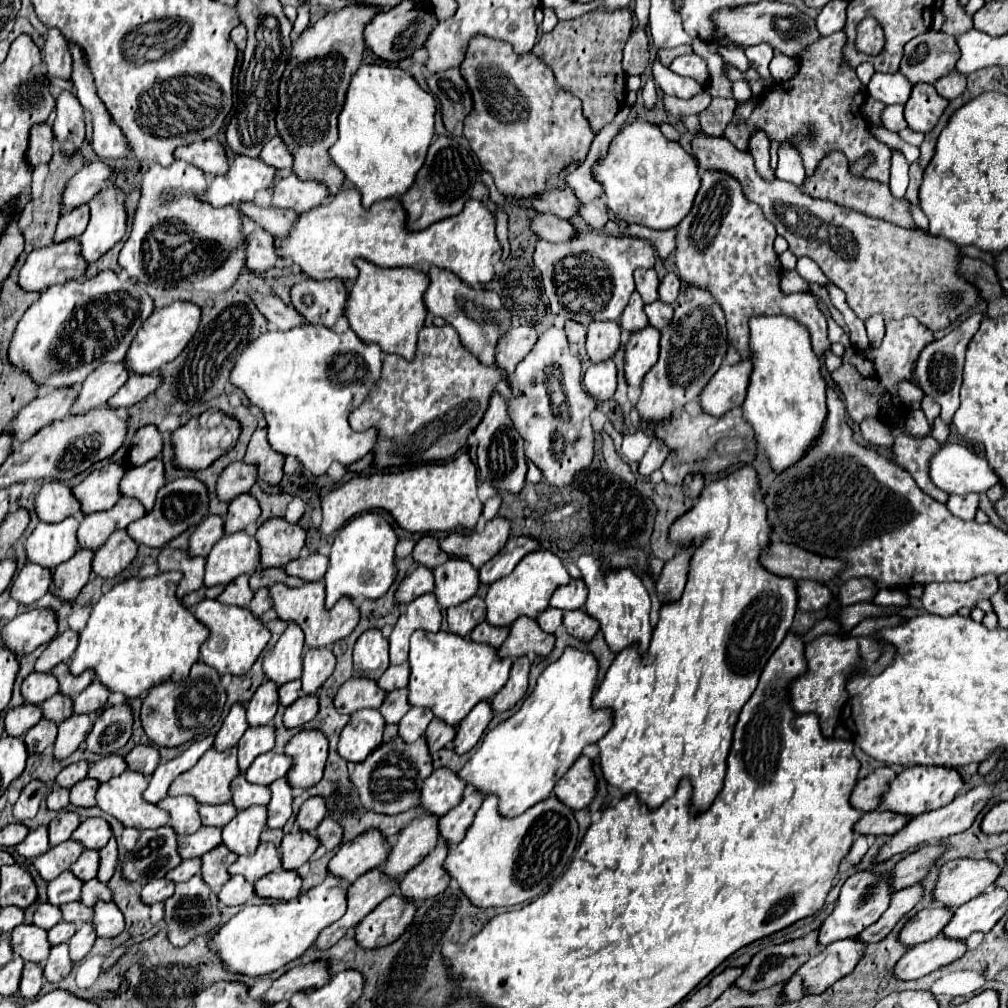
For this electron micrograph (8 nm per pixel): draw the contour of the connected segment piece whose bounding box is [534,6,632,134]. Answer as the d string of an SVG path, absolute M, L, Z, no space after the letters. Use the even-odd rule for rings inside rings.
M600 6L586 12L584 16L572 20L560 20L552 32L542 34L542 38L534 44L534 54L540 56L554 70L556 82L582 100L584 116L596 134L614 120L616 112L622 108L626 100L626 74L622 70L622 48L630 34L632 34L632 14L628 8L608 10Z

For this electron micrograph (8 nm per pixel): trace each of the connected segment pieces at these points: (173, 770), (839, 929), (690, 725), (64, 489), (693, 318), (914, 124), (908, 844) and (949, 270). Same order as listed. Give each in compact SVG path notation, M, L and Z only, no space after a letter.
M206 736L198 742L194 742L188 750L184 750L184 754L180 754L178 758L174 760L168 760L164 764L158 764L158 768L154 770L154 774L150 776L150 782L148 782L148 788L144 790L142 798L150 804L158 804L162 798L168 796L168 788L170 784L174 782L174 778L178 778L182 772L190 770L198 760L200 756L212 748L212 742L214 742L214 736Z
M856 872L854 876L850 876L844 882L834 912L824 920L822 928L818 930L818 944L828 946L836 940L856 938L864 928L868 928L882 916L882 912L890 904L890 896L892 896L892 892L888 888L888 874L874 876L872 872Z
M744 466L738 472L734 472L734 474L726 476L726 478L722 478L722 480L716 480L716 482L704 486L698 504L690 512L686 512L682 518L678 518L676 524L670 530L670 540L678 542L680 546L688 544L690 540L696 540L696 538L704 538L704 542L702 542L700 548L696 548L696 552L692 556L692 562L690 562L690 580L686 584L682 600L678 600L678 604L662 606L662 610L660 610L660 622L658 622L658 626L652 632L648 654L646 656L638 656L638 652L634 652L634 648L626 648L626 652L622 652L622 656L616 656L616 660L610 666L610 670L606 672L604 682L600 684L598 692L594 694L594 702L592 702L594 708L598 708L598 710L604 708L604 710L612 712L612 728L606 732L604 738L598 740L600 768L602 768L606 784L608 786L616 786L622 796L636 794L642 804L646 804L650 810L656 810L658 806L662 806L664 800L674 796L680 780L688 778L688 780L692 780L690 784L694 788L692 796L690 796L690 814L692 816L696 816L698 812L706 812L712 806L712 802L718 796L718 792L722 790L722 782L724 782L724 774L726 774L726 756L730 752L732 732L734 732L734 726L738 722L740 710L748 702L748 698L752 696L766 660L772 656L772 652L778 648L778 644L788 634L788 628L792 626L792 618L796 614L796 600L798 600L798 596L794 592L794 580L774 576L774 574L766 572L758 564L758 548L762 548L762 544L766 544L766 540L770 540L770 524L766 520L764 496L758 490L758 476L756 476L756 470L752 466Z
M50 480L44 482L34 500L34 512L40 522L56 524L68 516L80 518L78 500L74 500L70 488L64 482Z
M690 284L676 298L674 316L670 328L660 338L660 358L650 368L642 382L642 396L638 404L640 418L644 422L660 422L676 408L682 408L690 400L698 398L698 392L708 384L726 354L726 320L722 306L714 300L708 288Z
M914 84L910 100L906 102L904 116L912 130L926 134L938 124L938 118L942 116L946 106L948 100L942 98L932 88L932 84Z
M994 784L992 786L978 786L978 788L972 788L968 790L966 794L958 794L950 804L938 808L938 810L932 810L932 812L924 812L922 816L914 816L900 832L896 832L894 836L890 836L886 840L886 844L880 848L880 852L876 854L876 858L872 860L872 864L880 864L880 862L886 862L888 858L892 858L894 854L900 854L900 852L906 852L910 848L916 848L916 846L922 846L922 844L932 844L932 842L938 842L938 840L944 840L952 834L958 834L958 832L964 832L966 828L970 828L970 824L974 822L976 814L990 802L992 798L992 790L994 790Z
M700 132L694 136L692 148L704 170L726 172L740 182L744 196L750 202L756 202L766 218L776 226L776 232L786 238L790 244L788 250L796 258L812 258L826 278L844 290L848 306L858 318L868 320L874 314L882 314L884 320L914 316L926 328L942 330L976 306L978 290L954 272L958 248L952 242L922 234L918 228L898 228L830 200L810 198L778 178L768 182L756 172L750 152L738 152L720 136L708 138Z

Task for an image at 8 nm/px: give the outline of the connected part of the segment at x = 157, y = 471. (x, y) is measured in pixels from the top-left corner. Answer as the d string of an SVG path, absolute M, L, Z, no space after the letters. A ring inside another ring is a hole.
M150 460L142 466L128 468L120 482L120 496L136 498L146 512L152 510L158 490L164 486L164 464L162 460Z

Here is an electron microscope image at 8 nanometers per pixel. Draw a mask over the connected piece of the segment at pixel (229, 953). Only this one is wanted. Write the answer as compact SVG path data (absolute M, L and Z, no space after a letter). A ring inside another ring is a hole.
M328 876L318 886L300 894L290 902L244 906L208 940L208 948L218 954L222 966L230 974L266 976L300 958L318 938L318 934L340 920L346 912L346 884Z

